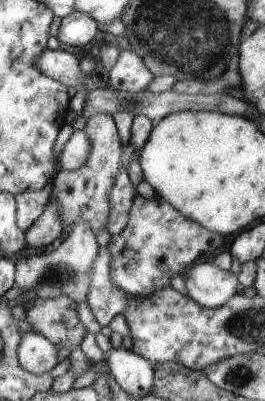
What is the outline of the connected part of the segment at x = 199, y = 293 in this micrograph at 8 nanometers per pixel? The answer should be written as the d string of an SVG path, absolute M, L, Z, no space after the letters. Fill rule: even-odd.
M210 262L194 263L184 273L186 295L204 307L220 307L238 293L239 276Z

